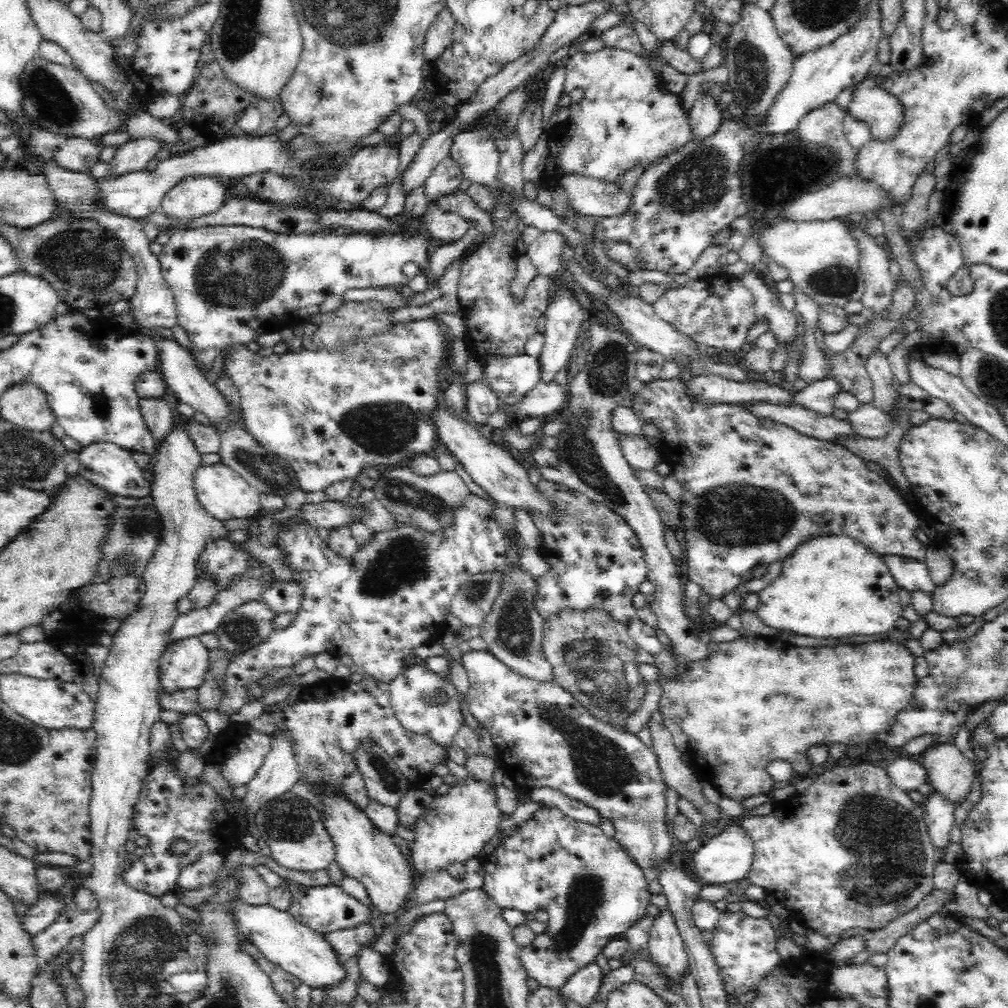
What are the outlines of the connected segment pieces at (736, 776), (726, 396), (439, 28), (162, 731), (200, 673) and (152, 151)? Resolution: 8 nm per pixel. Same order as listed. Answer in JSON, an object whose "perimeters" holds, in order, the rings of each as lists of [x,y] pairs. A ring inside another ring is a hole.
{"perimeters":[[[[744,635],[729,643],[716,644],[710,641],[708,644],[709,655],[702,660],[694,660],[687,664],[687,667],[680,671],[676,677],[668,679],[663,684],[664,693],[659,700],[659,712],[663,718],[672,720],[674,724],[680,726],[680,730],[686,734],[688,739],[689,766],[692,766],[696,775],[703,783],[710,783],[717,787],[719,792],[731,796],[734,800],[742,801],[749,796],[758,794],[767,795],[777,785],[774,784],[768,772],[766,765],[773,760],[787,760],[792,765],[796,773],[795,778],[800,777],[802,773],[810,770],[810,764],[806,761],[806,750],[816,744],[824,744],[830,747],[833,743],[843,743],[844,745],[856,747],[868,745],[871,741],[876,740],[880,732],[888,732],[894,724],[898,713],[909,704],[910,699],[917,685],[916,674],[914,673],[914,656],[906,648],[905,642],[898,640],[884,640],[878,642],[868,642],[860,646],[820,646],[820,648],[800,648],[788,642],[780,642],[778,637],[751,637]]],[[[714,374],[698,375],[689,381],[689,388],[692,389],[694,396],[703,398],[706,402],[803,407],[797,398],[799,392],[796,389],[786,390],[782,386],[754,378],[732,380]]],[[[442,10],[436,16],[435,22],[428,28],[423,45],[425,61],[431,63],[443,53],[449,51],[452,43],[452,34],[455,21],[453,15],[447,10]]],[[[160,718],[150,727],[150,739],[148,740],[148,768],[153,771],[156,767],[162,769],[177,770],[177,764],[182,752],[174,748],[172,744],[172,732],[170,725]]],[[[198,637],[184,639],[170,645],[162,653],[159,679],[166,690],[197,689],[208,674],[208,651]]],[[[150,138],[126,141],[116,147],[114,156],[108,162],[106,179],[117,179],[133,172],[145,170],[146,164],[156,156],[162,147]]]]}

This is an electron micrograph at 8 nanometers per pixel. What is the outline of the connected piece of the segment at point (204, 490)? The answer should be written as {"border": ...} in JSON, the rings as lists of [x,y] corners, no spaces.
{"border":[[[202,464],[194,474],[194,489],[199,504],[217,520],[258,519],[263,514],[260,492],[257,492],[241,475],[224,464]]]}

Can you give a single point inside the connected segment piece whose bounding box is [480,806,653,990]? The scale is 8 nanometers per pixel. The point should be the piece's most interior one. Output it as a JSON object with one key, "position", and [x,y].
{"position":[592,889]}

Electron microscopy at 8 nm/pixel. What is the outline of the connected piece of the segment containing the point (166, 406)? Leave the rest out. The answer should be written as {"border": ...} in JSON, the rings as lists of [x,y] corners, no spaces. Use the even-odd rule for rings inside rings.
{"border":[[[170,397],[139,398],[139,409],[158,446],[163,438],[173,430],[174,414],[172,414],[172,399]]]}

